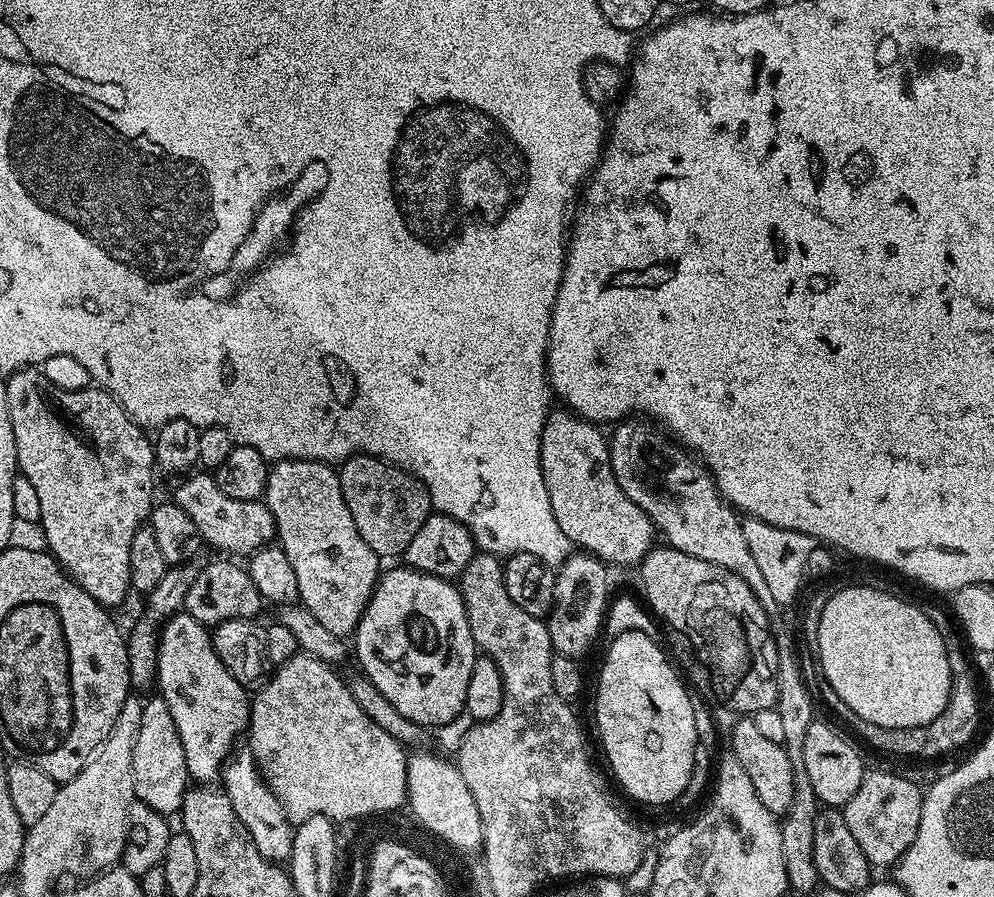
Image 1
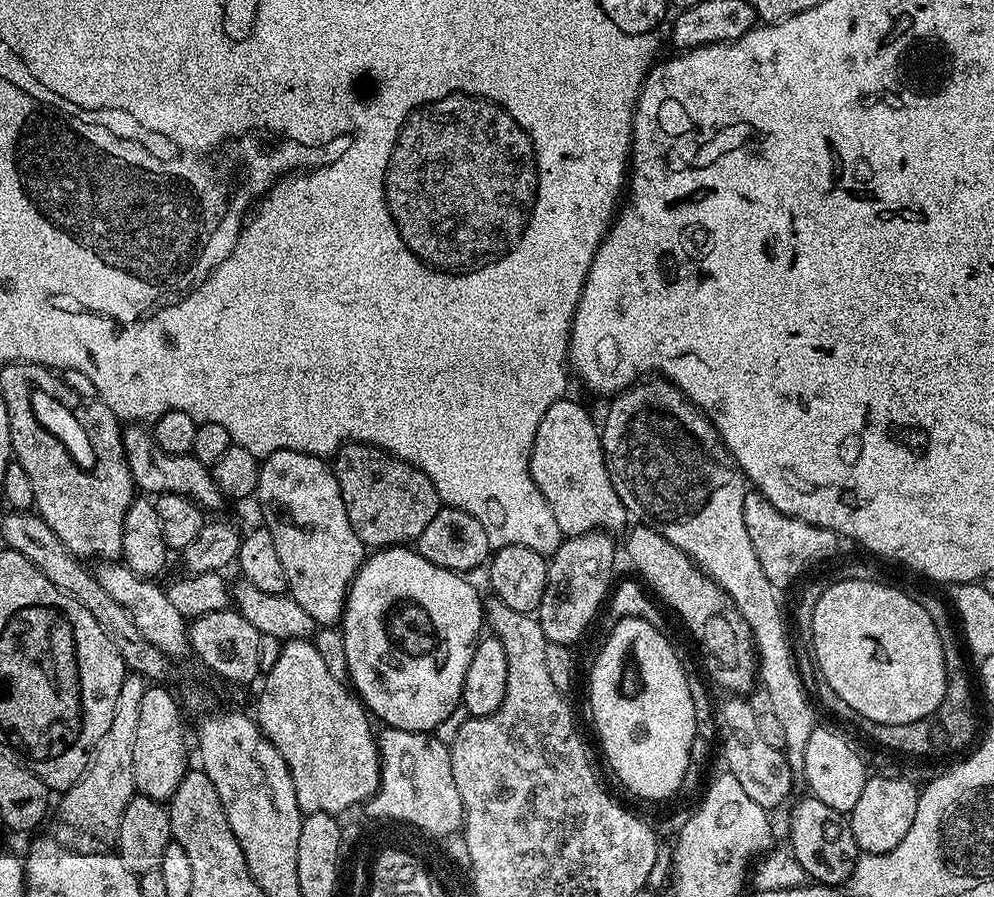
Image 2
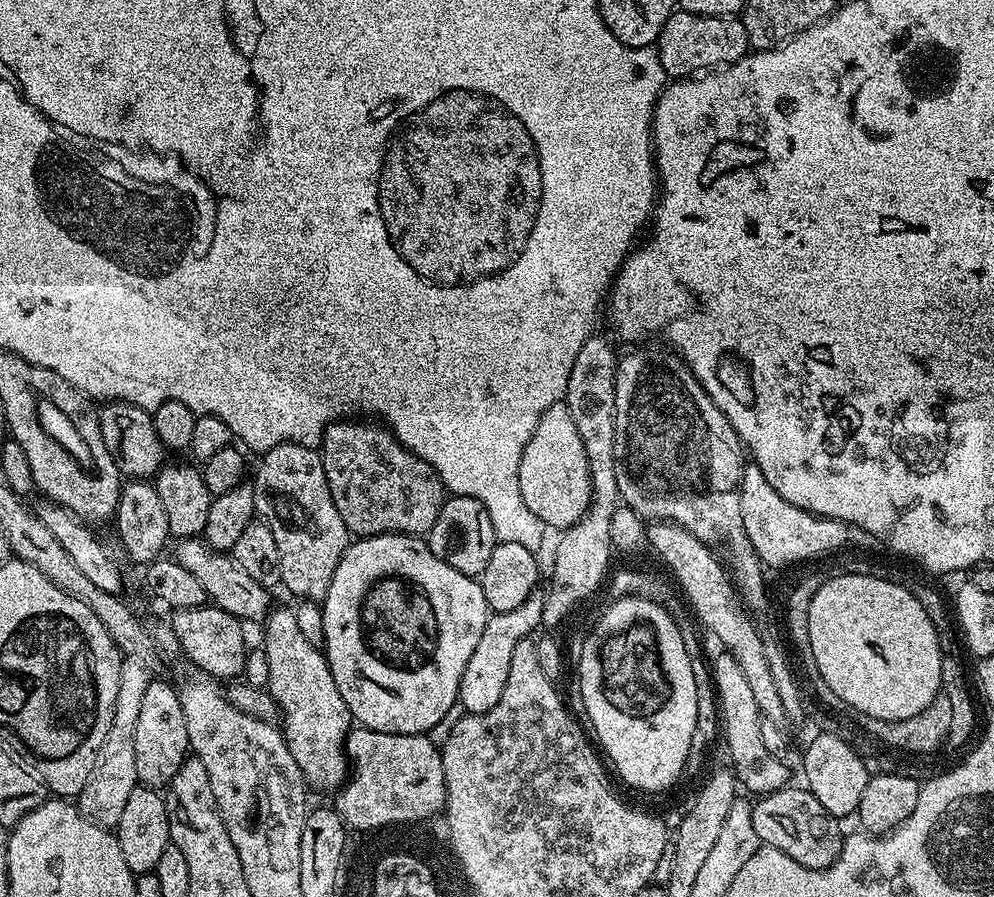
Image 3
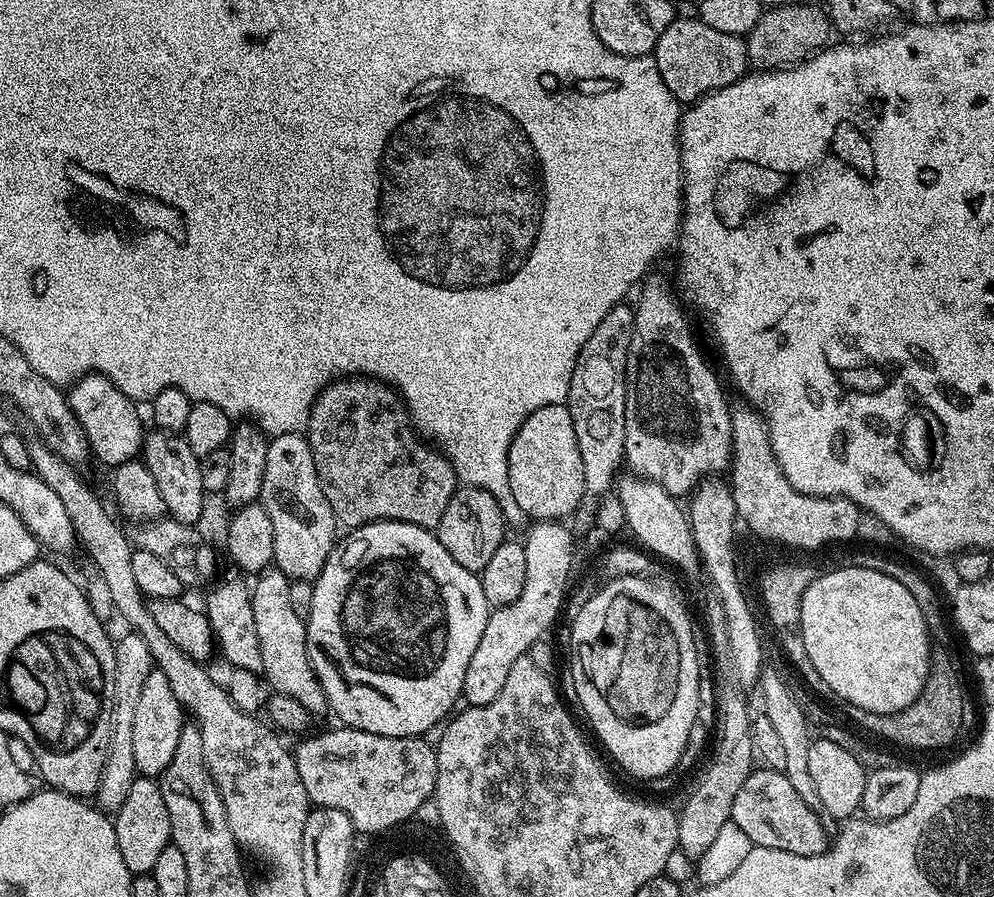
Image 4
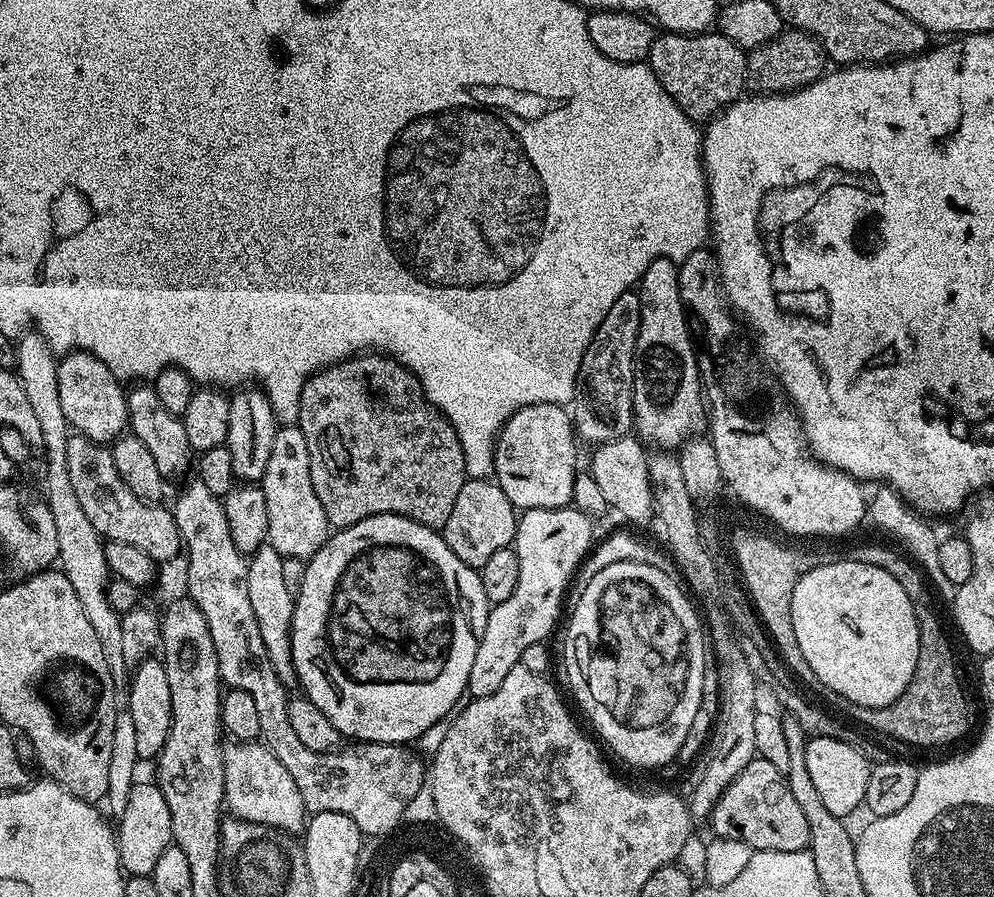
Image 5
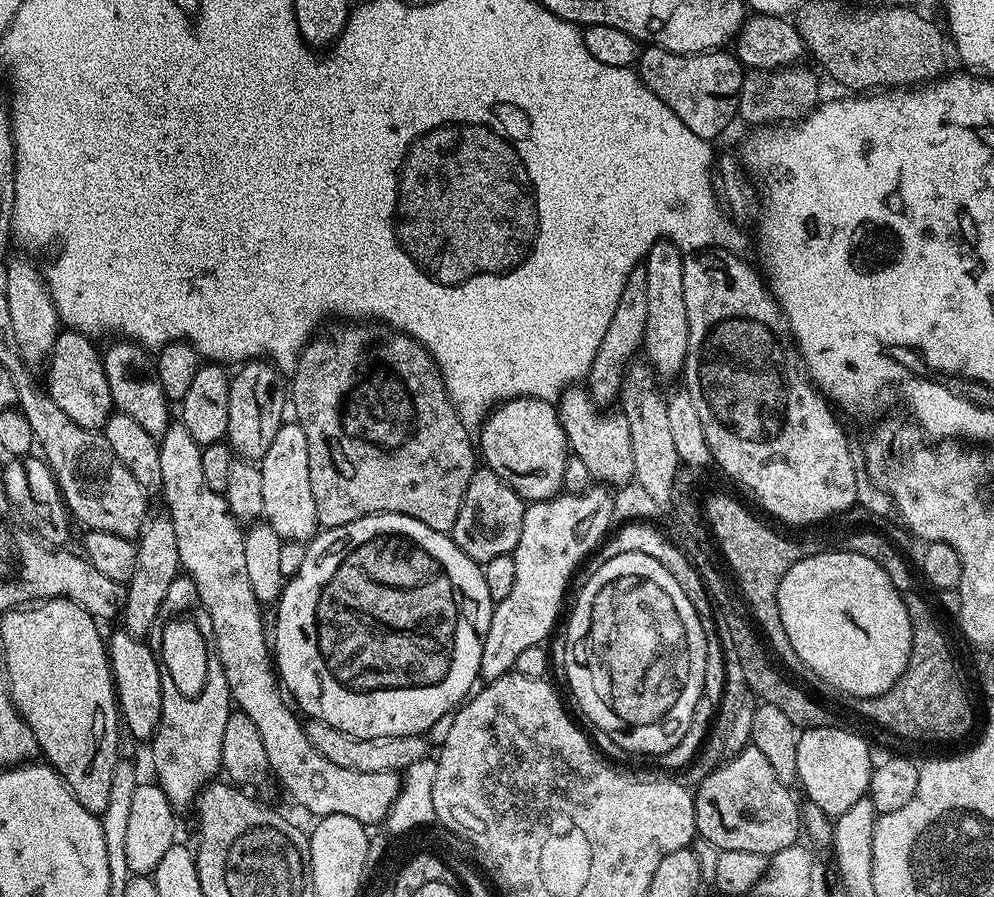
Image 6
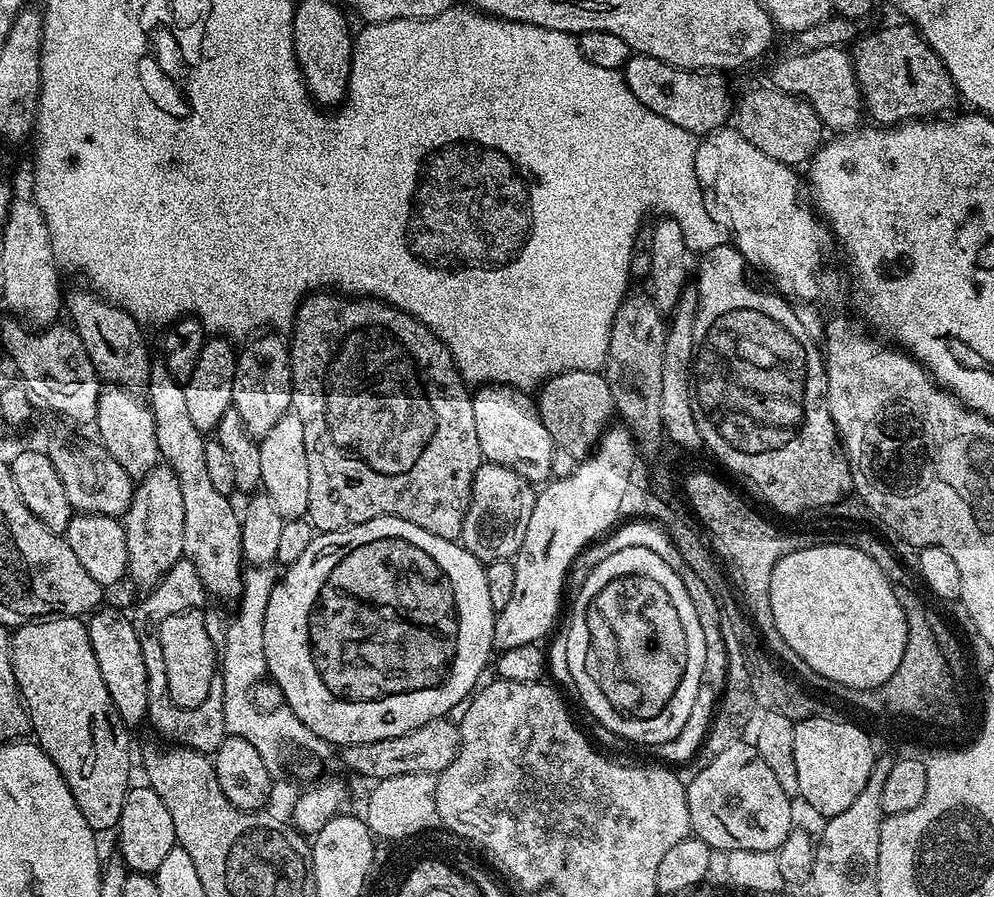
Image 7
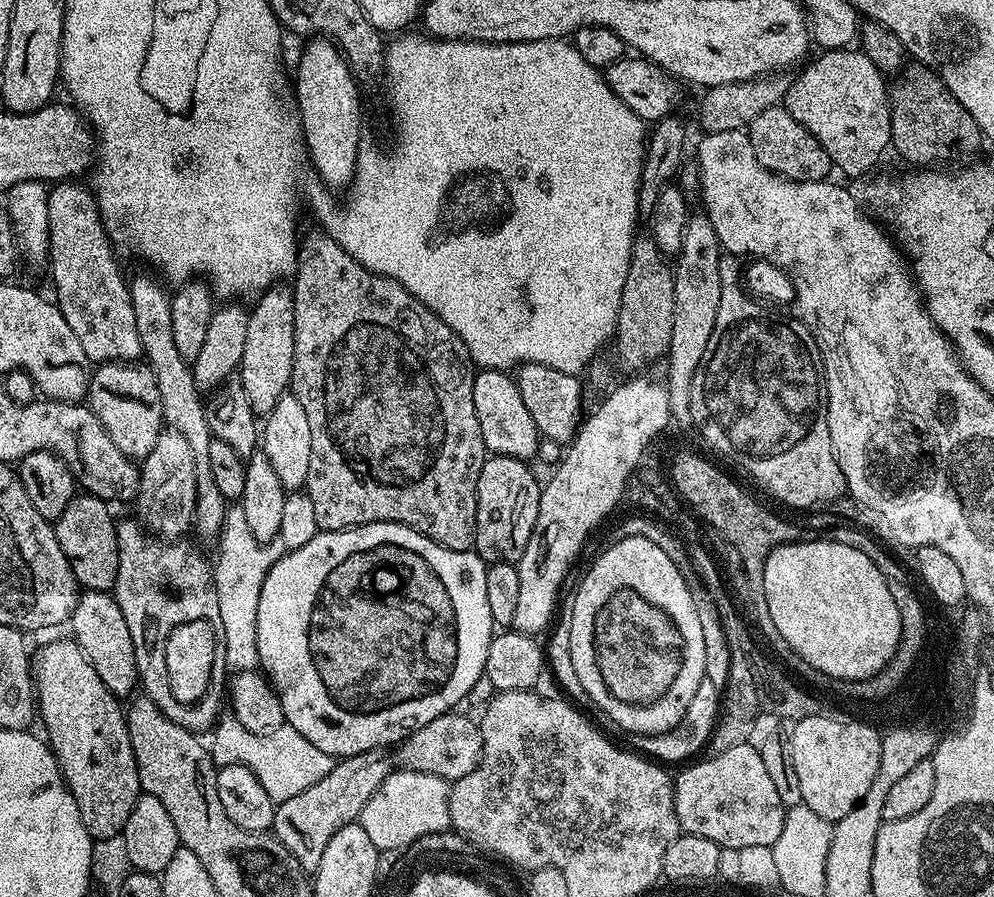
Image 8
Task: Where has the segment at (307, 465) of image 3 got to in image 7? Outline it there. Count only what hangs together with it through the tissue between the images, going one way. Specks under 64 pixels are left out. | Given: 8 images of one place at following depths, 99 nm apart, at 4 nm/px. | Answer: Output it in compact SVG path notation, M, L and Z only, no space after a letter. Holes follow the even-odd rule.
M289 410L278 422L274 430L259 441L262 454L263 491L274 502L278 514L285 520L299 520L307 517L310 502L310 470L306 470L306 441L302 439L302 422L298 422L296 413Z

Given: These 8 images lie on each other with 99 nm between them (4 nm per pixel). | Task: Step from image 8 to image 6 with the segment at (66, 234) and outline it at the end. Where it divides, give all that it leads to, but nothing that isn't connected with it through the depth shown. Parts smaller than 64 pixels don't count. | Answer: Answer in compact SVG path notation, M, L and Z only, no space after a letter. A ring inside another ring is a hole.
M112 343L116 344L110 345L108 352L106 348L102 359L106 382L110 386L110 394L112 395L113 409L134 418L134 422L138 422L138 426L142 426L142 430L146 430L146 434L157 438L163 436L170 423L170 417L168 417L170 401L164 397L164 391L158 382L153 357L139 344Z

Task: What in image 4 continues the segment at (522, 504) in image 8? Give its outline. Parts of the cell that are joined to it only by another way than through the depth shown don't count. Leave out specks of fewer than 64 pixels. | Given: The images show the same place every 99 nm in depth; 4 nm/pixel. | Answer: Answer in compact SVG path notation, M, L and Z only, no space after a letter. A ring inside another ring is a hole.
M457 487L456 492L450 498L450 506L442 514L442 522L434 529L438 542L446 546L450 558L458 562L458 566L466 566L466 570L480 573L490 562L490 557L498 546L506 539L506 521L494 494L490 494L481 488Z

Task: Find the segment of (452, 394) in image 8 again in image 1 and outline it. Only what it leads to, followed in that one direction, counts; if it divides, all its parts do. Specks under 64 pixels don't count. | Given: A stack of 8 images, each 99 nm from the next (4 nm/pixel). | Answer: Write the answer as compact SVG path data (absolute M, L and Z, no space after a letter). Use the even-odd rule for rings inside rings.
M349 456L339 465L338 475L342 486L342 498L346 498L346 506L350 510L350 518L354 518L354 526L358 526L358 534L362 534L362 542L370 546L376 555L381 558L387 556L403 557L406 546L410 546L414 534L422 530L422 522L433 515L432 499L428 493L428 487L417 476L412 476L404 469L388 464L376 456Z

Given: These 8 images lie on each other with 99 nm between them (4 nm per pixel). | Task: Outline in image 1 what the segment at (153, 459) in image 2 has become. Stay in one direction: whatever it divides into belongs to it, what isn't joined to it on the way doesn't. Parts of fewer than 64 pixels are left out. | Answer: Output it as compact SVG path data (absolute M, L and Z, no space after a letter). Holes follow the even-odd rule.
M204 470L193 471L185 475L180 482L181 484L173 490L170 496L171 503L182 506L182 510L190 514L194 526L198 526L201 541L207 547L209 544L210 547L220 551L217 553L247 558L259 548L276 540L276 523L263 499L230 498L230 494L222 494L222 490L216 484L215 475Z

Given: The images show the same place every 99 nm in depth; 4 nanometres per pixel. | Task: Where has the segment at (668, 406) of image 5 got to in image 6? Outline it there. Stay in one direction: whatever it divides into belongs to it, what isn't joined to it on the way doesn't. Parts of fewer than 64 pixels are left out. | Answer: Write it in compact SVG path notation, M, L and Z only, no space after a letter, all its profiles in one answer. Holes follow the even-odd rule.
M660 240L648 251L642 261L642 266L646 270L646 330L642 352L643 355L648 355L648 364L657 377L679 377L684 371L688 341L686 298L682 298L684 258L685 253L681 252L675 242Z

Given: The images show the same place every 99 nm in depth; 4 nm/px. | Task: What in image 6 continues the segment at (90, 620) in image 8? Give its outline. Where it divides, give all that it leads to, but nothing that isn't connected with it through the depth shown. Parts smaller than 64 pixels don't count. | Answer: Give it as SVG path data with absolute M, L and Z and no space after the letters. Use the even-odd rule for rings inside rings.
M117 630L106 640L108 663L112 665L112 682L116 689L118 716L123 727L136 740L151 741L156 735L162 714L162 678L156 661L157 653L144 645L143 639L132 636L123 630Z

